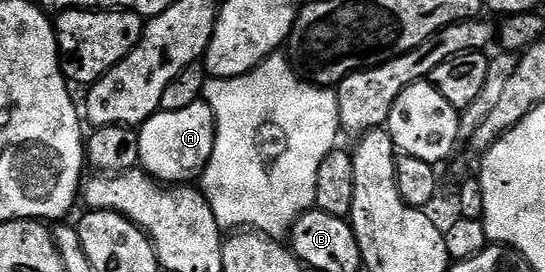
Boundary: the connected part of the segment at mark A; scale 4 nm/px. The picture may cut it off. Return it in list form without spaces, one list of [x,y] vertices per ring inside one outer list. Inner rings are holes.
[[[200,100],[185,107],[182,111],[157,112],[149,120],[138,126],[141,155],[139,164],[143,172],[149,174],[160,183],[191,183],[194,179],[202,178],[203,168],[209,163],[215,146],[215,116],[207,106],[207,102]]]

